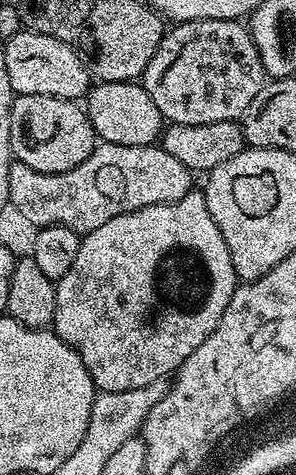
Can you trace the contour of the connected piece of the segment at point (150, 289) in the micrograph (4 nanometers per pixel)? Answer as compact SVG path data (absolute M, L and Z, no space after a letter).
M193 189L173 203L159 203L131 211L125 215L114 217L114 221L106 221L99 229L94 229L89 235L83 236L78 249L78 257L74 257L74 265L70 265L70 273L56 283L56 312L52 318L54 330L66 345L70 345L82 357L82 365L90 373L93 383L102 391L129 391L142 389L151 383L159 383L175 376L175 373L214 333L218 321L222 321L222 313L226 313L226 305L230 305L230 297L236 292L238 280L236 270L230 261L230 249L226 249L226 241L222 241L222 233L218 233L218 225L214 225L214 217L210 217L210 209L206 209L206 197L203 190Z

